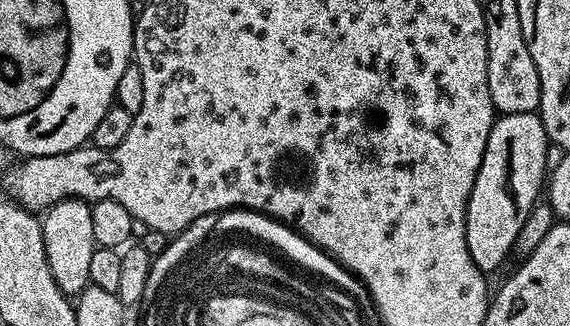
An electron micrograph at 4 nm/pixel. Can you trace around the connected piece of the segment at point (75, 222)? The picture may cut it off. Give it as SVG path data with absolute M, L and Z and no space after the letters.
M63 199L49 207L42 215L44 229L44 244L46 245L46 261L50 265L50 273L54 273L54 281L62 294L69 297L79 296L85 287L89 286L90 257L94 257L97 245L94 241L94 217L92 208L82 199Z

